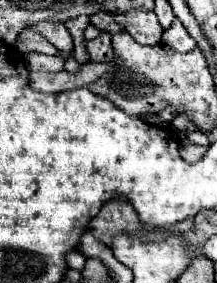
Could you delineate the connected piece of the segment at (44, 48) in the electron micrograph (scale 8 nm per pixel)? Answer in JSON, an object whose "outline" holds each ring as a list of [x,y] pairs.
{"outline":[[[26,28],[18,40],[16,40],[16,48],[22,52],[22,54],[28,54],[28,52],[44,52],[44,54],[56,54],[58,50],[54,46],[48,44],[48,40],[34,28]]]}

